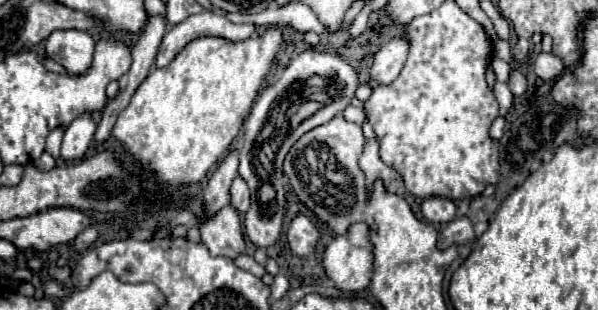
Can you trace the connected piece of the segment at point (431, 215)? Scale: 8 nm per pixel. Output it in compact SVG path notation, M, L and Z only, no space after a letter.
M428 197L422 201L420 211L424 219L432 223L448 223L456 217L456 205L452 199L442 199L442 197Z

